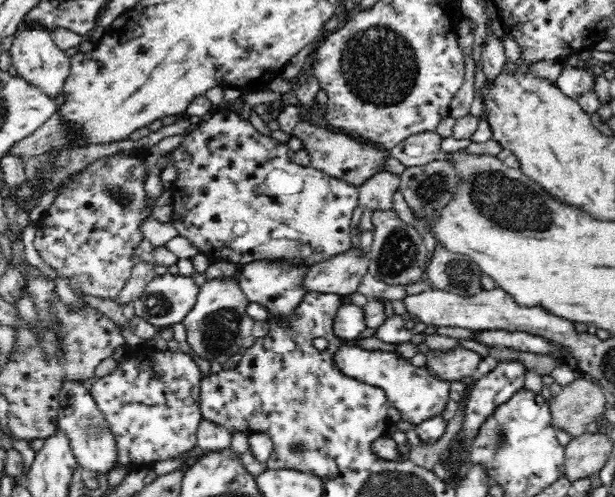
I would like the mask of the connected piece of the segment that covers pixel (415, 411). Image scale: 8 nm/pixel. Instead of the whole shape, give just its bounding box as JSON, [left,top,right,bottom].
[334,348,449,424]

